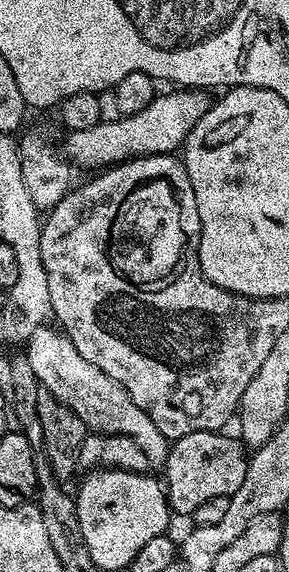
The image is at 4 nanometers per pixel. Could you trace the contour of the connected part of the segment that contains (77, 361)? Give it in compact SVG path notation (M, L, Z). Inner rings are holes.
M40 327L25 342L25 354L40 386L52 393L65 407L69 407L87 424L88 430L100 433L116 433L122 437L131 437L141 451L151 460L152 466L159 467L167 460L169 439L157 431L157 423L129 399L125 390L101 367L93 367L89 359L79 354L77 347L58 328Z

